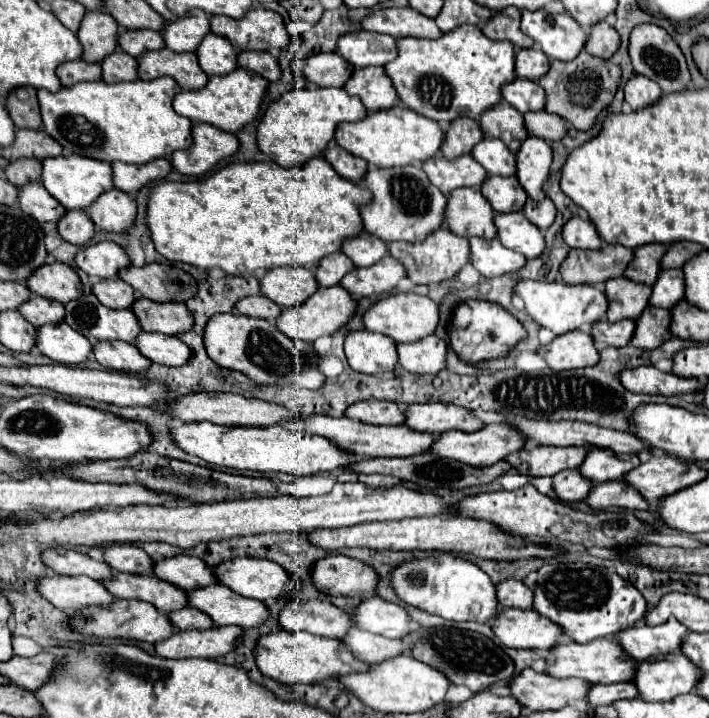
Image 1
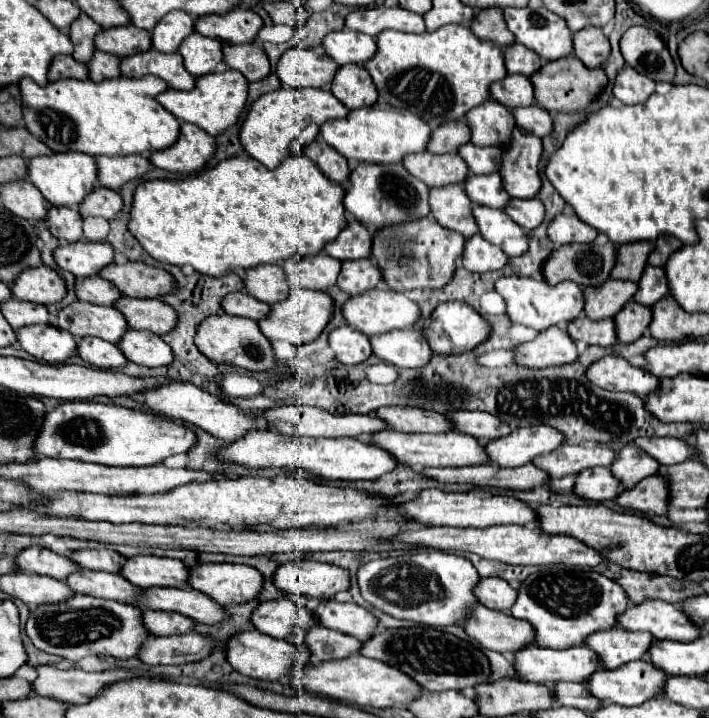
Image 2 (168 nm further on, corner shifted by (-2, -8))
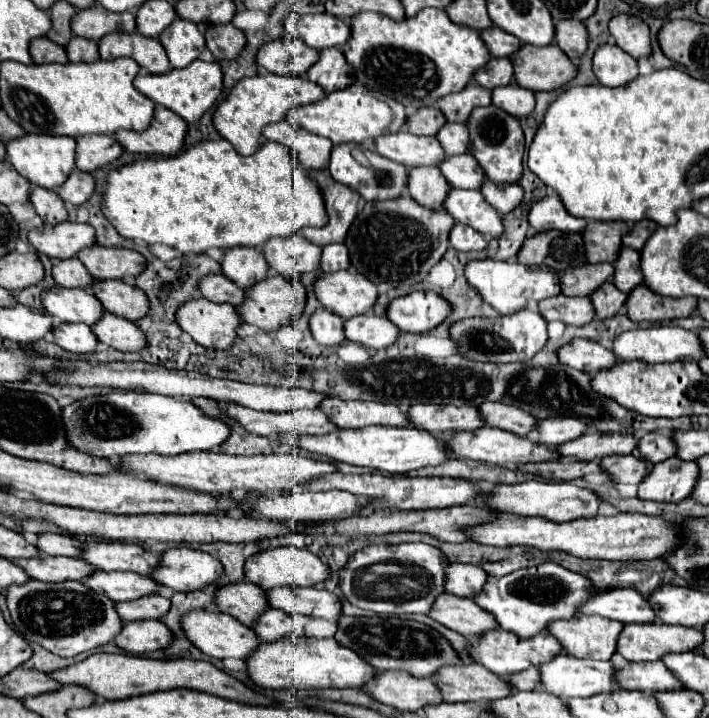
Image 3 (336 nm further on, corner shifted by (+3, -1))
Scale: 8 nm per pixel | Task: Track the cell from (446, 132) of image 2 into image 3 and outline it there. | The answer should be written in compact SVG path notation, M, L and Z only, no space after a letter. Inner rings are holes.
M438 107L434 109L418 109L410 115L410 125L406 129L414 135L436 135L446 125L446 117Z

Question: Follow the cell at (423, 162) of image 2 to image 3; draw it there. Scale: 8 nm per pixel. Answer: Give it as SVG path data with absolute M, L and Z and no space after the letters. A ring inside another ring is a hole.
M406 129L394 137L382 137L382 141L374 141L374 149L382 157L406 167L438 167L446 159L446 153L436 137L418 137Z

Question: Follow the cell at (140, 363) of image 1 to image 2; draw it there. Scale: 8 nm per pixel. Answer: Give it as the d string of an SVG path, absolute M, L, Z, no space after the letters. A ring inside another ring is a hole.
M93 336L79 340L79 358L95 368L107 368L107 370L121 368L127 364L127 358L115 344Z

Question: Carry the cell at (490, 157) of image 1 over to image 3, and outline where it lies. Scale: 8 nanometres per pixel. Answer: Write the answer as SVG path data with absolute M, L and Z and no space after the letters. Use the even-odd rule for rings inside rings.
M446 123L446 127L442 127L442 131L436 135L436 139L442 143L442 147L448 155L462 155L462 153L470 151L470 133L468 133L466 125Z

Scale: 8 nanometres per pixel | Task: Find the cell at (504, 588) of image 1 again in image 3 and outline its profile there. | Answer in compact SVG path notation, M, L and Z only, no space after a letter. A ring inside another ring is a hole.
M452 563L446 569L446 591L458 597L474 597L486 581L488 575L478 565Z

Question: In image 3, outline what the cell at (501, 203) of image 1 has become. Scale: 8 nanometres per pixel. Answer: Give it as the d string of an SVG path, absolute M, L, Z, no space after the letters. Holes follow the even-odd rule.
M470 153L446 157L446 161L442 161L440 171L456 189L480 189L482 181L486 181L484 169L474 157L470 157Z

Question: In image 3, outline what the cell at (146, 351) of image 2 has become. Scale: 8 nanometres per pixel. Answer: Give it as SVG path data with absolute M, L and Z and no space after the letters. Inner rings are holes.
M106 313L98 325L92 327L92 331L98 335L98 341L118 349L118 351L144 351L148 347L146 343L146 335L140 327L136 327L132 321L114 317L112 313Z

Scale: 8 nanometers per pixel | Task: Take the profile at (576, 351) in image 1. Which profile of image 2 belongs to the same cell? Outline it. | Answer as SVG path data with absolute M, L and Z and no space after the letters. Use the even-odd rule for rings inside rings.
M547 328L547 332L539 332L533 340L519 344L513 348L515 364L527 368L549 368L573 362L579 352L575 342L567 334L565 328Z

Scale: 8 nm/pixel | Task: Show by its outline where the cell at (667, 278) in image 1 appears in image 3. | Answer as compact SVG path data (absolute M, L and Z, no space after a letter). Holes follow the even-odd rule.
M622 247L622 253L618 255L618 261L614 263L614 285L622 289L624 293L630 293L634 287L644 283L642 269L640 269L640 253L630 247Z

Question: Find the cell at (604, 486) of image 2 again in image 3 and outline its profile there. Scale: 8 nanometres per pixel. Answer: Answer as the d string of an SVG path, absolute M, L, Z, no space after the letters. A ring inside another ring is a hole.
M612 455L600 459L600 467L610 475L612 483L640 483L650 465L642 465L634 455Z

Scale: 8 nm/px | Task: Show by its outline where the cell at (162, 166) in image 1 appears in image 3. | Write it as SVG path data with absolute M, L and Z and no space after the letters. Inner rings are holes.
M78 137L78 161L80 171L92 173L112 161L116 161L124 149L116 137Z

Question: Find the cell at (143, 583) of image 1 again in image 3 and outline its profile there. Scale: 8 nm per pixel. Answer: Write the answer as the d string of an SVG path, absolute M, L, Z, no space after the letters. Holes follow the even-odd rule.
M34 557L34 561L14 561L36 581L84 581L96 569L84 559Z

